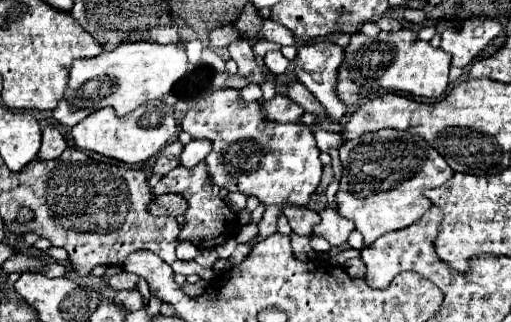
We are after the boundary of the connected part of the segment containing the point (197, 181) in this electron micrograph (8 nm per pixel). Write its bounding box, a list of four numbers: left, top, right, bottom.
[153,163,238,247]

